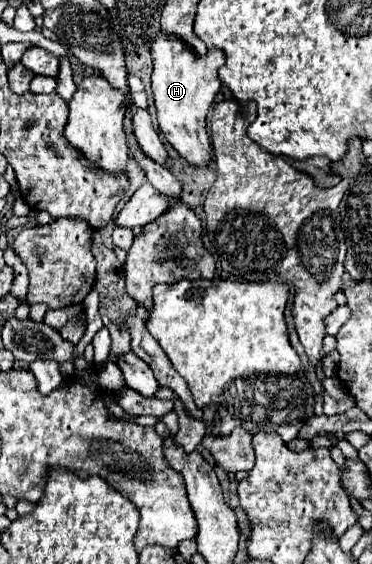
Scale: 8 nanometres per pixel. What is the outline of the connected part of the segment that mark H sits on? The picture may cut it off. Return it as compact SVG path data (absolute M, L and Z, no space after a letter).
M161 31L157 33L151 45L151 55L155 61L151 75L151 89L161 133L179 151L183 159L191 161L193 165L209 165L213 151L205 129L205 117L215 101L215 95L221 89L217 69L225 63L225 53L213 47L199 57L189 45L179 41L179 37Z

